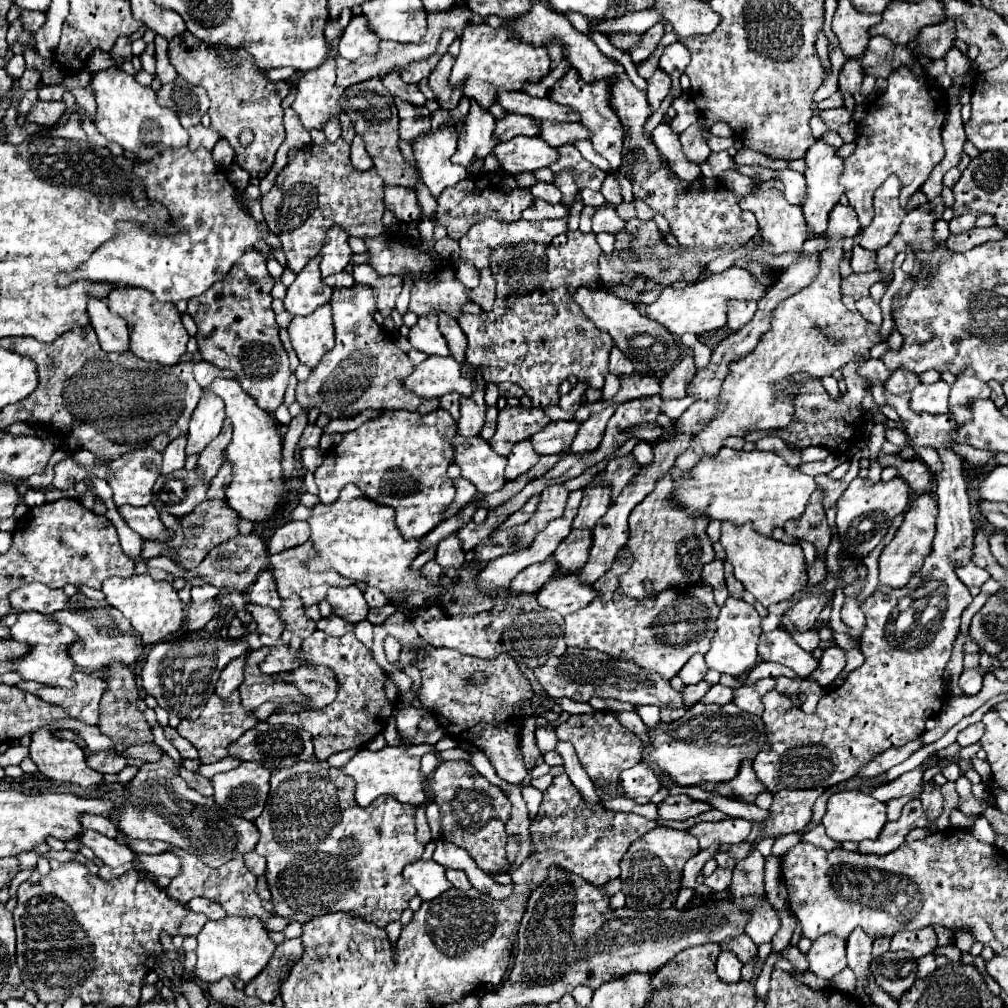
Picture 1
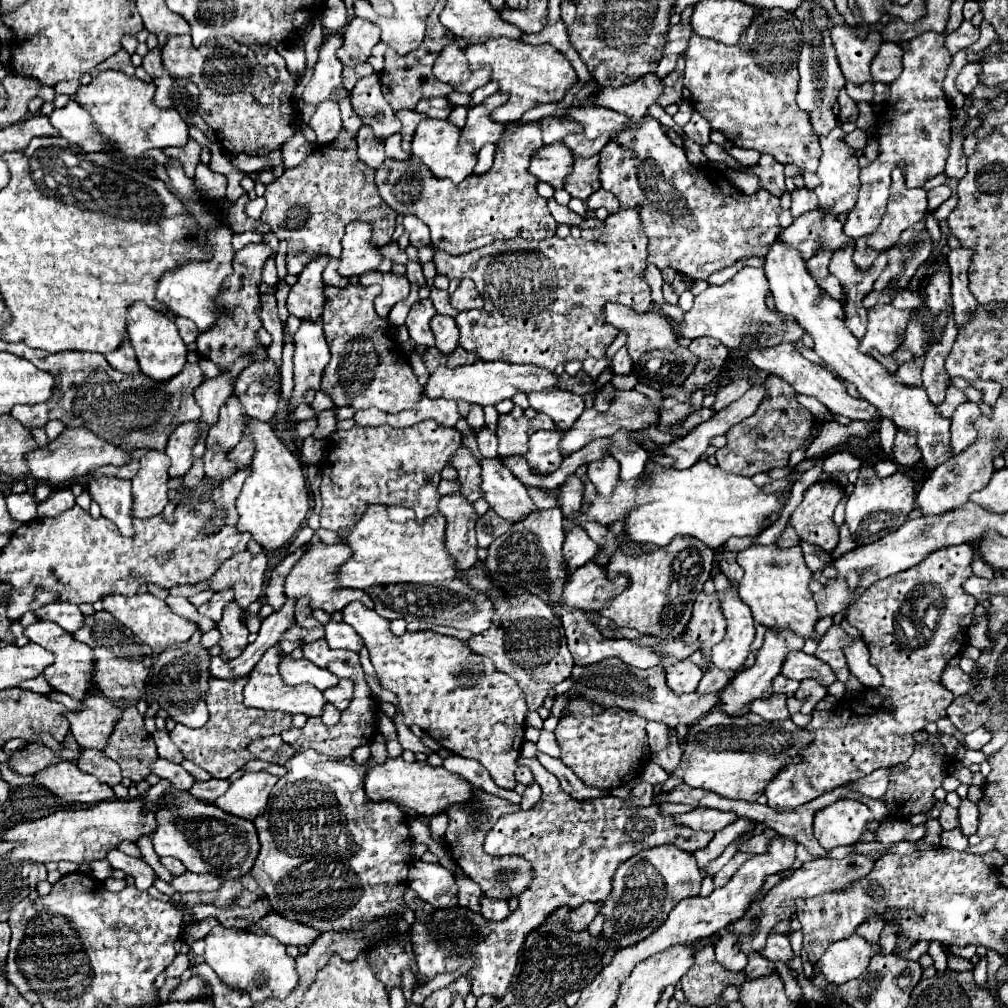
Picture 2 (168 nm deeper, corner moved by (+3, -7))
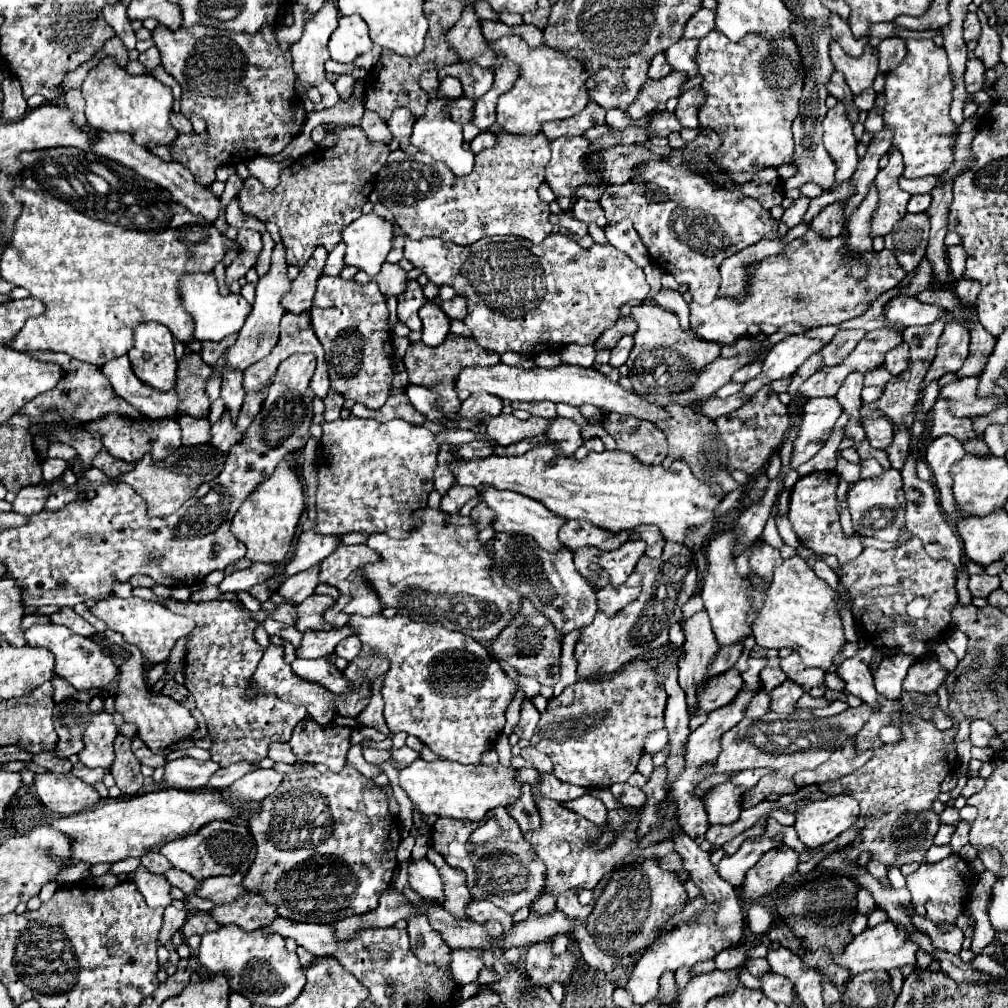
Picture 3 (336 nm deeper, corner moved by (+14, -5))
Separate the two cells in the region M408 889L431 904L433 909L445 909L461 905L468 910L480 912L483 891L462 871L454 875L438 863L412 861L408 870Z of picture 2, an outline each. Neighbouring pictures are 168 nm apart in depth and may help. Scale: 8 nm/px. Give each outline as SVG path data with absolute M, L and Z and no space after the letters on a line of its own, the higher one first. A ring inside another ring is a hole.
M412 861L408 870L408 889L431 904L433 909L445 909L458 905L455 875L438 863Z
M463 871L455 875L455 882L458 889L458 905L468 908L468 910L480 912L480 903L484 898L481 888L467 874L464 874Z

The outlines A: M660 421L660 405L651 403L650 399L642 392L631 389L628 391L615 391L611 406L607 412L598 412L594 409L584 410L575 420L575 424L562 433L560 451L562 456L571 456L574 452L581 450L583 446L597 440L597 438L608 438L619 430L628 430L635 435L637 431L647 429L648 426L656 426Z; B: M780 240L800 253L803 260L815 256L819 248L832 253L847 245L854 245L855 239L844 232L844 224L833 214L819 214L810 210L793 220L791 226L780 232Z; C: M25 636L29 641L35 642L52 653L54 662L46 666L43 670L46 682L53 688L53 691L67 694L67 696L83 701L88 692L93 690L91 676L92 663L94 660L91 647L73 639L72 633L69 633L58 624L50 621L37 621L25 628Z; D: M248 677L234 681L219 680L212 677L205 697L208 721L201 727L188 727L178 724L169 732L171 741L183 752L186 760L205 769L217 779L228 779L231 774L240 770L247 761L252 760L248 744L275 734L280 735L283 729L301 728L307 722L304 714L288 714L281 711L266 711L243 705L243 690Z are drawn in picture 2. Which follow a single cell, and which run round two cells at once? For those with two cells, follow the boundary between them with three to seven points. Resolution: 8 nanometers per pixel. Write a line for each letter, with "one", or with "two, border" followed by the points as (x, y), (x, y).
A: one
B: one
C: one
D: one

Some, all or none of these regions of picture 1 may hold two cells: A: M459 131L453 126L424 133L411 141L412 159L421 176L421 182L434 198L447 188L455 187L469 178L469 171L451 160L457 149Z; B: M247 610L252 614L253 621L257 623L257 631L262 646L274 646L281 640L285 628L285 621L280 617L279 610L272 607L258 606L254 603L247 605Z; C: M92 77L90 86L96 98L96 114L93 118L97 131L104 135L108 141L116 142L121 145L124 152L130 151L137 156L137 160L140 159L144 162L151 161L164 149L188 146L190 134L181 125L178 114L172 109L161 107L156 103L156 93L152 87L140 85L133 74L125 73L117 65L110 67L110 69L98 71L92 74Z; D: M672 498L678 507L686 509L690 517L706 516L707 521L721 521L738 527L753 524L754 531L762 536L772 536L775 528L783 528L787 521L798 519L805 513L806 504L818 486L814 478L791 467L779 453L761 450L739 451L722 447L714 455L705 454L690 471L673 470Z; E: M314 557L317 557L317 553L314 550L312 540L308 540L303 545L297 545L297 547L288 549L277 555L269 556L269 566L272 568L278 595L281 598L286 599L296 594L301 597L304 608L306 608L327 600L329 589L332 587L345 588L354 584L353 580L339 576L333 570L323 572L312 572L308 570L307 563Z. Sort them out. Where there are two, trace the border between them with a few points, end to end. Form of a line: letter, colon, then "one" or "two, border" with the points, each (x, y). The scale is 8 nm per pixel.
A: one
B: one
C: one
D: one
E: one

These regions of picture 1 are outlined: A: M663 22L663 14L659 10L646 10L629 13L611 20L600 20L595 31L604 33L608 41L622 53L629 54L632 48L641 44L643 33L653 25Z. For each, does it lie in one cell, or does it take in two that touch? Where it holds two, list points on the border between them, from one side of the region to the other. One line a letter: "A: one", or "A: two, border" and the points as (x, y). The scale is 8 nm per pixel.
A: two, border (604, 33), (608, 31), (642, 33)

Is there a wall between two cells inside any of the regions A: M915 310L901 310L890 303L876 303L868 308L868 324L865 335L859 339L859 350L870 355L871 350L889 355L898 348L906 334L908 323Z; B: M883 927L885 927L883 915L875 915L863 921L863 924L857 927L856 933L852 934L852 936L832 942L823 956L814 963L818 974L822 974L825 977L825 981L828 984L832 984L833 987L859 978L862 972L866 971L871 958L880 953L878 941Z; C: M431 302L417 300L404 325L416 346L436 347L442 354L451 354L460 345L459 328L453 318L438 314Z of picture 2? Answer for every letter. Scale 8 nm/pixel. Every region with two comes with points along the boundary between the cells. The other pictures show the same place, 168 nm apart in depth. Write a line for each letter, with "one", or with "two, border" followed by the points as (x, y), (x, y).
A: one
B: two, border (855, 933), (861, 935), (869, 943), (877, 945)
C: two, border (437, 314), (429, 321), (436, 346)

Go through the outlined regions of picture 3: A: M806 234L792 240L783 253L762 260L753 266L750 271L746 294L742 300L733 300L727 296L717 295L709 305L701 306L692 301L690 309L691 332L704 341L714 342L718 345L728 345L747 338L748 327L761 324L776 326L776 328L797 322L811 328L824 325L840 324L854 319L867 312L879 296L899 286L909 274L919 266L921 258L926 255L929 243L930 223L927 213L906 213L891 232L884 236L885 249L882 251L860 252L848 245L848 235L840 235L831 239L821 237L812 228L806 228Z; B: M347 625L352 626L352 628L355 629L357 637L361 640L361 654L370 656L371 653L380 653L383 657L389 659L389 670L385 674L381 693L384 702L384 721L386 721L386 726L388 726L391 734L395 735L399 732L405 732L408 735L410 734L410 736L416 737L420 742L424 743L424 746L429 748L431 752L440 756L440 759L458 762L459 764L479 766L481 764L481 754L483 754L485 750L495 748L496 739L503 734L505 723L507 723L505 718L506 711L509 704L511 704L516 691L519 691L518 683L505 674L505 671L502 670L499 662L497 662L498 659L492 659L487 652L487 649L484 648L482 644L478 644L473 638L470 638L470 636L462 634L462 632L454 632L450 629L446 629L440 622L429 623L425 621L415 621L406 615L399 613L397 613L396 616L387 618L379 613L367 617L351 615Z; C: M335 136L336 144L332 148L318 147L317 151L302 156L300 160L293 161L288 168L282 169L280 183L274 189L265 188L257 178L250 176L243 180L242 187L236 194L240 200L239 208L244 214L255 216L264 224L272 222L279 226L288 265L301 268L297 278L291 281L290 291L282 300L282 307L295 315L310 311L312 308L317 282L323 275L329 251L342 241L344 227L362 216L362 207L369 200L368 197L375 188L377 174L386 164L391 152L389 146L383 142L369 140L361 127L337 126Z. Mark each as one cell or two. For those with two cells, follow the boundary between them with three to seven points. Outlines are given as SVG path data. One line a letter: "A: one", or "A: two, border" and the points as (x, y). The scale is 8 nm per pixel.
A: two, border (885, 249), (889, 249), (900, 266), (909, 271)
B: one
C: two, border (328, 251), (322, 245), (318, 245), (301, 269)

